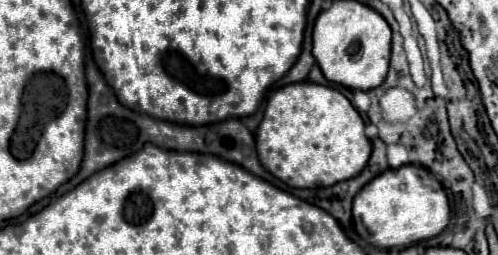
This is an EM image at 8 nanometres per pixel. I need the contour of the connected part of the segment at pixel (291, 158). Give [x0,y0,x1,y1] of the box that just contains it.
[255,82,371,188]

